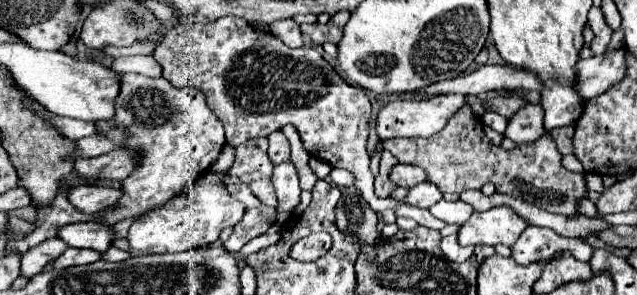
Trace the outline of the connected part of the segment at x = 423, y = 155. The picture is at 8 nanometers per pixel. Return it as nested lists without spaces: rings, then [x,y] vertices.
[[[470,106],[456,112],[446,128],[430,138],[382,140],[382,146],[384,150],[392,152],[398,162],[424,168],[428,180],[434,182],[442,192],[450,194],[462,194],[468,188],[482,188],[486,182],[492,182],[496,192],[520,198],[524,202],[530,200],[540,210],[562,216],[576,216],[580,198],[586,198],[588,194],[584,174],[570,172],[560,164],[562,156],[550,134],[540,136],[540,140],[532,144],[520,144],[514,150],[502,150],[486,138],[484,124],[472,114]]]

